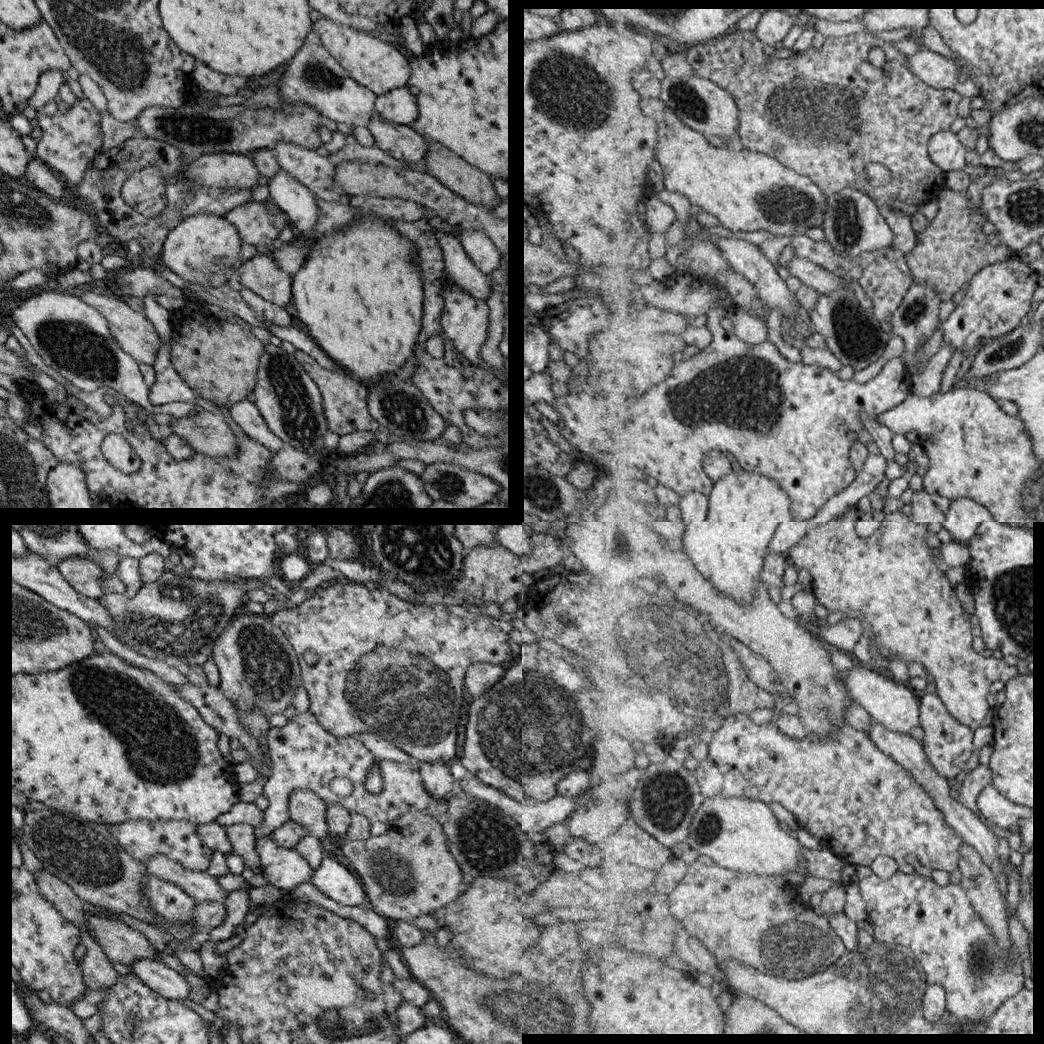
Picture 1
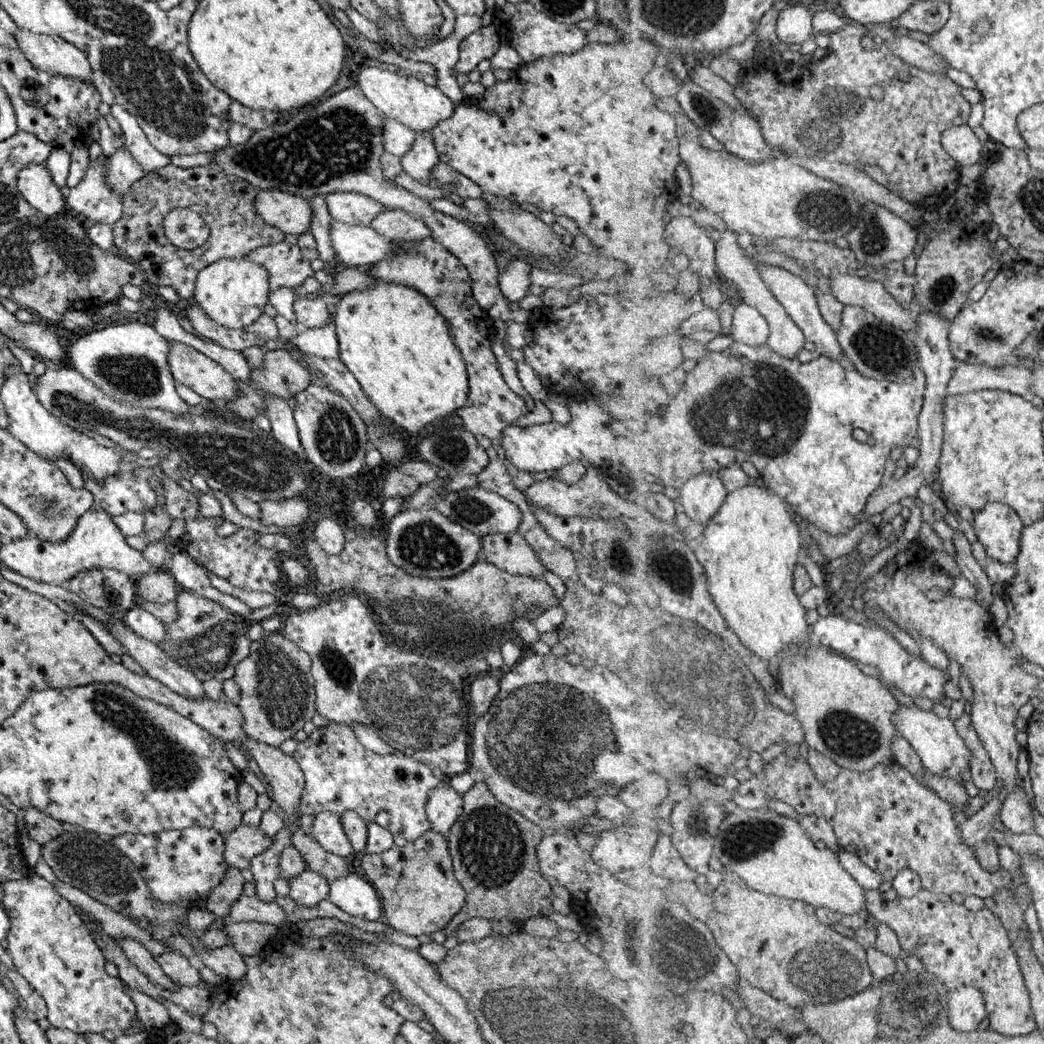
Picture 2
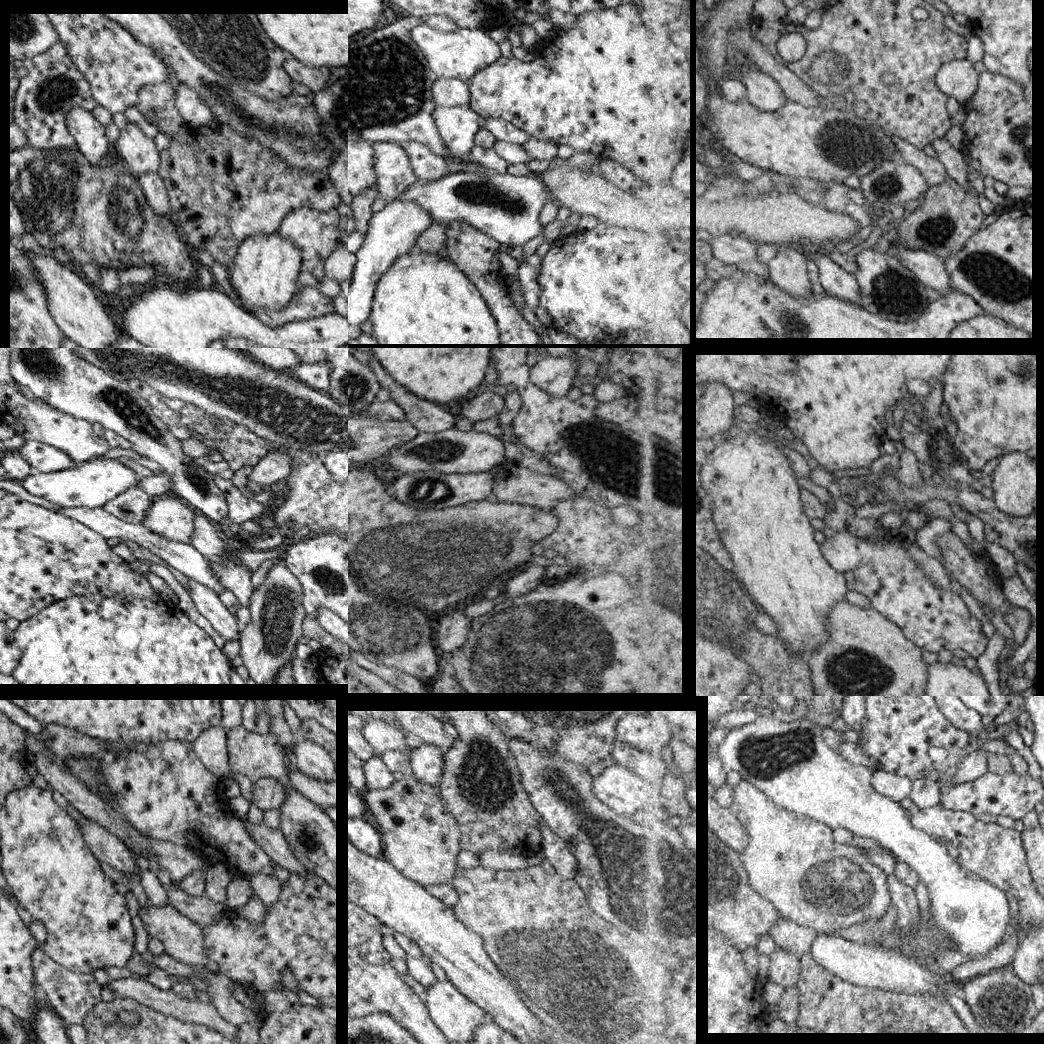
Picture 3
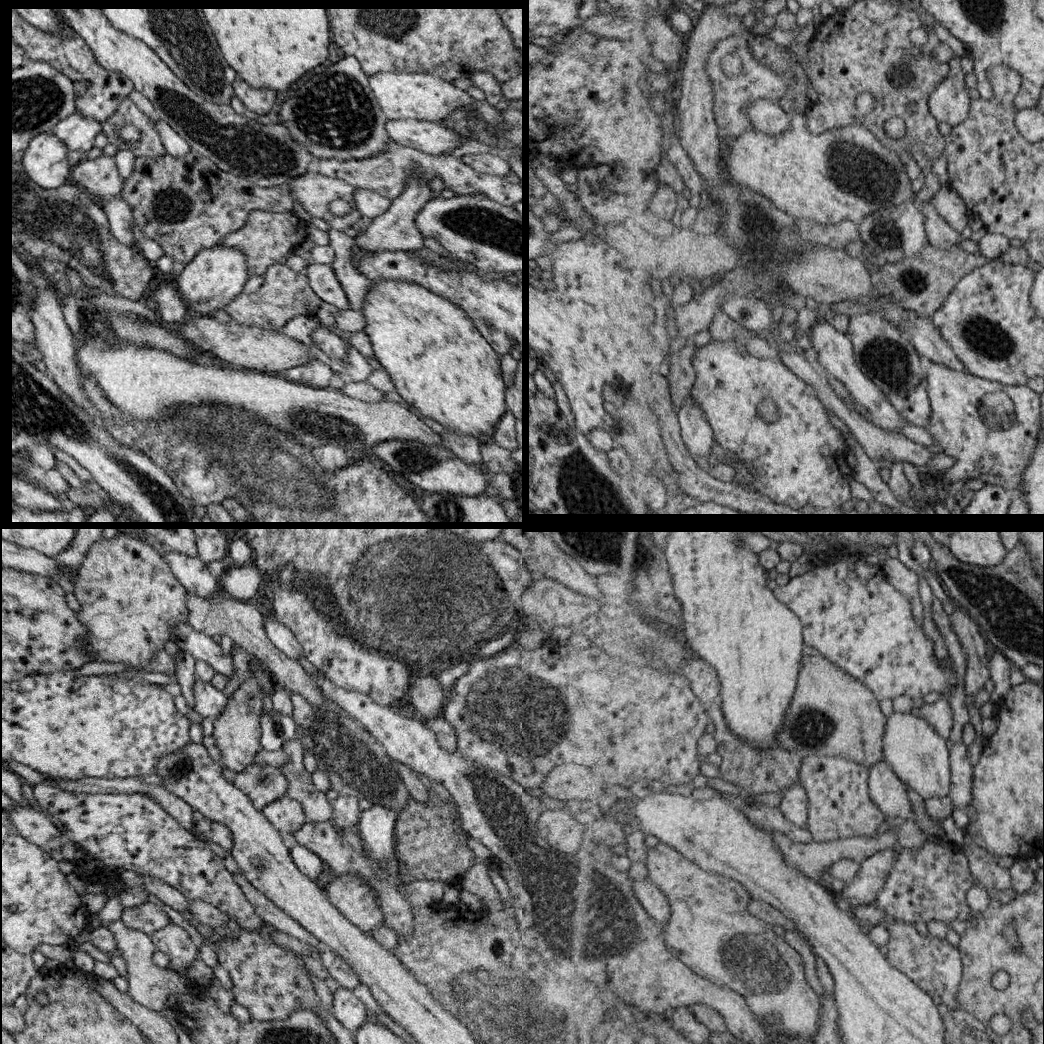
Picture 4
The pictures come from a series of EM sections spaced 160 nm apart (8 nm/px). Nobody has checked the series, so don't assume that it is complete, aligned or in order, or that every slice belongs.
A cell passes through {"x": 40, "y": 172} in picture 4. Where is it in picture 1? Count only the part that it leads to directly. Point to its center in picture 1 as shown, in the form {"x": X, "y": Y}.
{"x": 3, "y": 147}

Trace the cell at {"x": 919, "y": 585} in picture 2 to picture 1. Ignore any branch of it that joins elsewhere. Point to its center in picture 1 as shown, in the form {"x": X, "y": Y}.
{"x": 893, "y": 579}

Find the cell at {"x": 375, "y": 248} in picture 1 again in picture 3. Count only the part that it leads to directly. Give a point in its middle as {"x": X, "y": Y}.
{"x": 428, "y": 319}

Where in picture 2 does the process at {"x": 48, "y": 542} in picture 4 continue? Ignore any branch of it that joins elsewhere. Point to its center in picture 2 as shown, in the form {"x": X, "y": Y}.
{"x": 96, "y": 542}

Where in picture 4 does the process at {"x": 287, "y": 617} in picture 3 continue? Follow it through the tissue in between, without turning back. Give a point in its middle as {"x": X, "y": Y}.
{"x": 236, "y": 728}

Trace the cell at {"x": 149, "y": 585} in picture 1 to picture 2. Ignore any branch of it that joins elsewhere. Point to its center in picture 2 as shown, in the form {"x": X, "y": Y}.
{"x": 208, "y": 641}

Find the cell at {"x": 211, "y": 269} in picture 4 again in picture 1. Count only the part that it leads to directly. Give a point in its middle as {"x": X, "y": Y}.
{"x": 204, "y": 249}

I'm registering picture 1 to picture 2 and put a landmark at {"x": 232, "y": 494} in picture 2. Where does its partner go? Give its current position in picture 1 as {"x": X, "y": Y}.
{"x": 195, "y": 465}

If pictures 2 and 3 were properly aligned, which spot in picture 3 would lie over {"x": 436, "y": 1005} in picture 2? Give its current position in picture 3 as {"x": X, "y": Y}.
{"x": 439, "y": 937}

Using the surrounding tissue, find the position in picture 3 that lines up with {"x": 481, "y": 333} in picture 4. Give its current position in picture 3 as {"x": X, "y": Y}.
{"x": 489, "y": 317}

